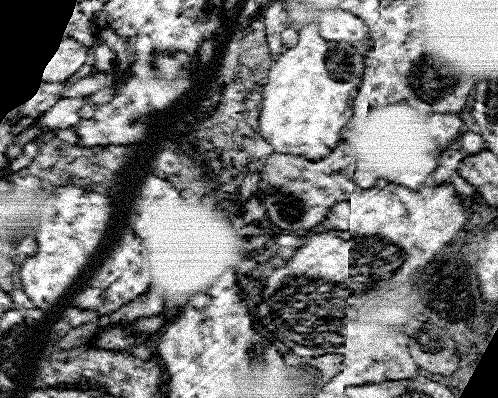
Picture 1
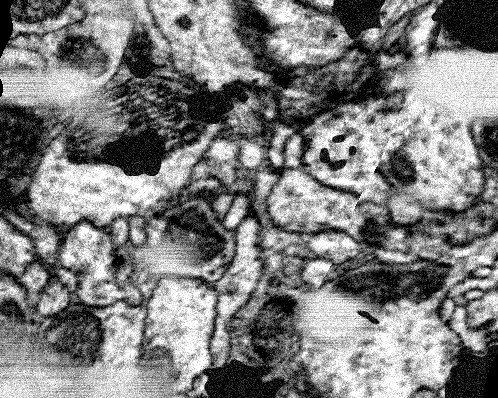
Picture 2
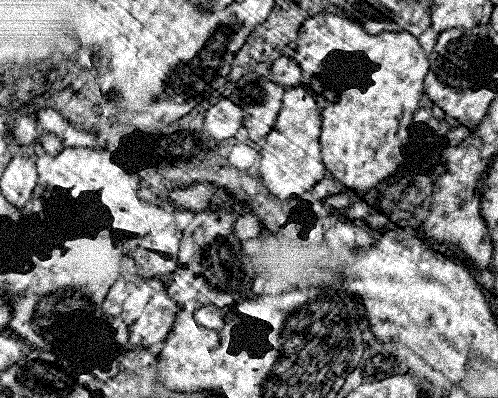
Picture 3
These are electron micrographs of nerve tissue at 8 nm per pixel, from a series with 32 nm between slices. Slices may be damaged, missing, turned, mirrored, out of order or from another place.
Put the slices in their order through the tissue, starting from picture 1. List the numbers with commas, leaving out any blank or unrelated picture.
1, 3, 2

